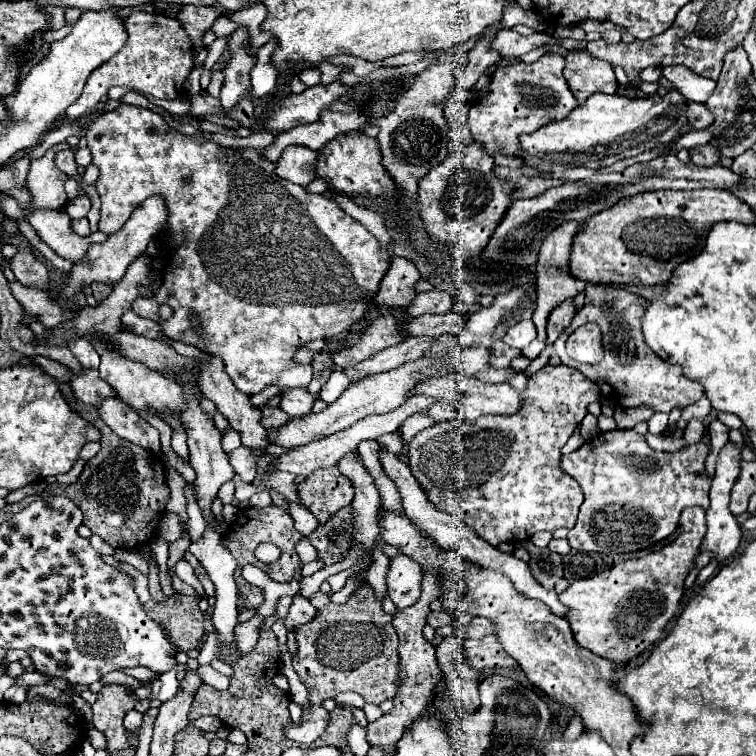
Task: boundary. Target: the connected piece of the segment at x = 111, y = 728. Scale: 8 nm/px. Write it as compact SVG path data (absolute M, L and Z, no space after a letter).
M105 684L97 694L97 702L93 704L93 724L105 734L107 752L127 748L123 718L129 710L133 710L135 700L131 700L125 690L127 688L119 684Z

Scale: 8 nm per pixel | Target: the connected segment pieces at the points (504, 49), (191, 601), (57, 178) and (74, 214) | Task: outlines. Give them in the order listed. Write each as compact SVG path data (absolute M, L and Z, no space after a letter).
M499 30L495 38L491 40L489 48L495 50L499 56L523 56L527 50L533 50L545 44L559 44L563 48L570 50L573 48L586 48L588 41L575 41L573 39L556 39L544 32L535 32L527 38L513 32L513 30Z
M177 596L167 598L165 604L157 604L155 600L145 604L149 616L159 622L165 634L169 634L175 644L183 650L197 648L205 628L203 628L203 612L199 610L199 598Z
M55 144L47 150L43 158L31 160L31 168L27 172L27 186L33 196L35 208L62 208L65 202L65 180L67 174L63 174L55 166L55 154L65 148L63 144Z
M83 196L81 200L73 200L73 202L69 202L69 206L67 206L67 214L69 214L73 220L75 220L75 218L83 218L83 216L87 216L89 208L91 208L91 200L89 200L89 196Z

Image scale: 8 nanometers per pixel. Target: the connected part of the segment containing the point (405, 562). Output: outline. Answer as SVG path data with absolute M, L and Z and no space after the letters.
M397 554L389 558L385 582L387 594L393 600L393 604L399 610L409 608L419 600L421 594L421 566L405 554Z

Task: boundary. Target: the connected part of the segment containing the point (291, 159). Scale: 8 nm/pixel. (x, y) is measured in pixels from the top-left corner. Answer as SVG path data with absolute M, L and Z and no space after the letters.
M289 146L285 148L281 160L277 162L275 174L287 182L307 186L315 180L315 164L317 164L317 152L305 148L305 146Z

